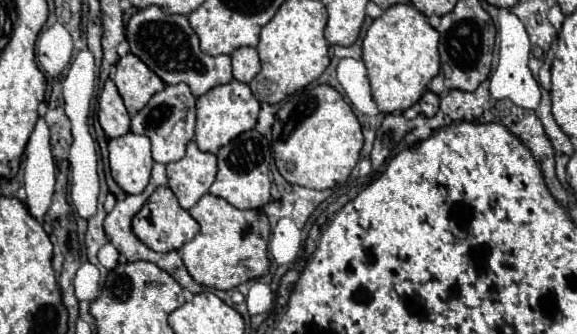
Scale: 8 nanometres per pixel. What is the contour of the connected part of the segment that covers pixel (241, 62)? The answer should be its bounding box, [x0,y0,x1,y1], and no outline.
[231,47,261,83]

